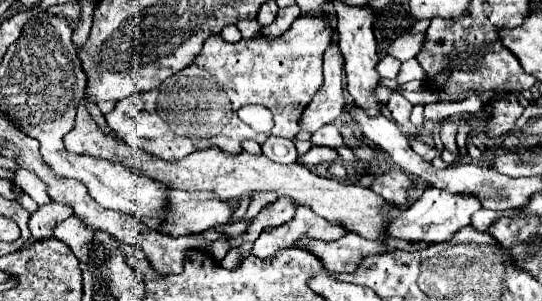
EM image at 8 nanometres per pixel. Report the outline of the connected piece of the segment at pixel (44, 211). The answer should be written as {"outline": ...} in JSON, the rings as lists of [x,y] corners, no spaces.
{"outline":[[[51,199],[49,203],[41,205],[37,211],[31,213],[29,229],[35,239],[47,239],[53,235],[55,225],[65,221],[71,215],[73,215],[73,209],[69,209],[65,203],[57,203]]]}

